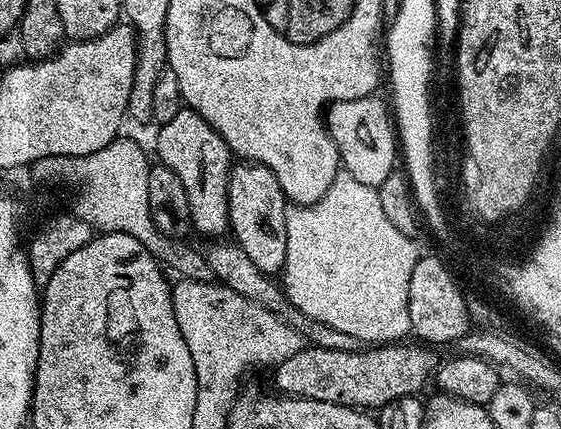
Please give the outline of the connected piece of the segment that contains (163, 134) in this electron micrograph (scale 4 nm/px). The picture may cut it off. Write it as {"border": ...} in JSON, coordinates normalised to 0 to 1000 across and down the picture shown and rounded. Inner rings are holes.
{"border":[[[332,249],[316,259],[301,287],[282,294],[280,308],[276,347],[283,354],[282,382],[301,389],[301,399],[312,401],[316,417],[323,417],[323,436],[330,436],[330,464],[337,464],[339,531],[376,552],[369,557],[396,555],[408,534],[405,417],[415,392],[412,345],[376,289],[358,277],[351,259]]]}

